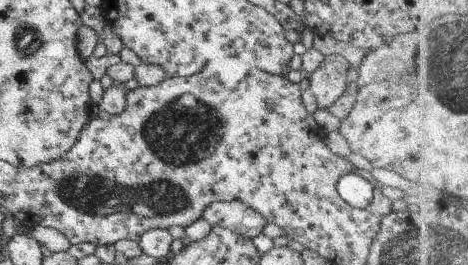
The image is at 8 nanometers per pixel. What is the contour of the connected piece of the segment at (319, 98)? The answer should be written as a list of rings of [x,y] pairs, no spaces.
[[[336,54],[323,56],[320,66],[308,76],[308,89],[318,109],[329,109],[345,92],[348,60]]]

